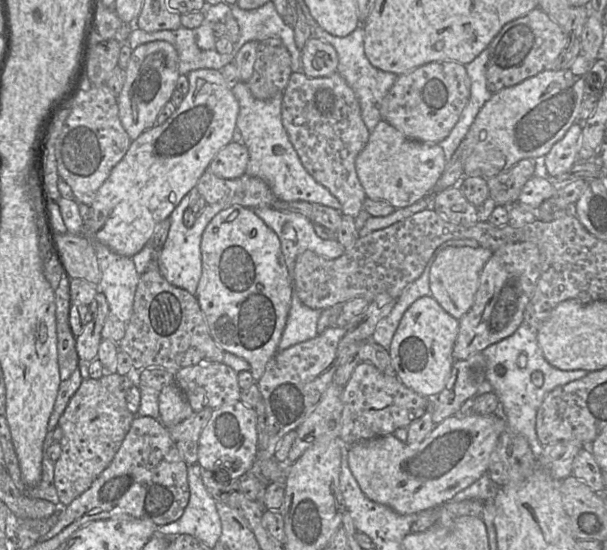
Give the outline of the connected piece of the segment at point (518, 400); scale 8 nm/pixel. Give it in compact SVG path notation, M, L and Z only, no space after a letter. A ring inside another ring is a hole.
M525 321L511 336L488 346L482 353L487 364L486 380L489 381L493 393L500 401L501 417L505 419L508 428L524 437L531 450L539 455L539 450L543 446L540 445L536 434L536 415L544 398L552 390L579 380L588 372L584 370L563 371L550 365L538 345L536 331L532 330ZM534 372L543 374L543 384L540 387L536 387L531 380Z

